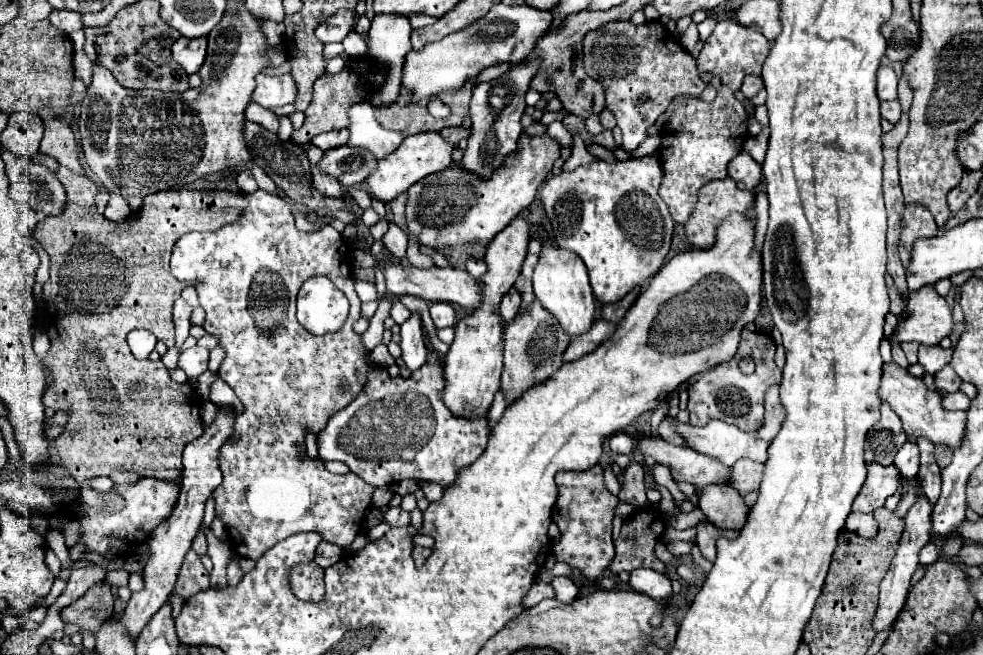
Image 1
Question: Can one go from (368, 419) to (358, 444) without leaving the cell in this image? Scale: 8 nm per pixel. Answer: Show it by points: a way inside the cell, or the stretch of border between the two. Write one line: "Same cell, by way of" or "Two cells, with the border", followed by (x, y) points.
Same cell, by way of (366, 432)

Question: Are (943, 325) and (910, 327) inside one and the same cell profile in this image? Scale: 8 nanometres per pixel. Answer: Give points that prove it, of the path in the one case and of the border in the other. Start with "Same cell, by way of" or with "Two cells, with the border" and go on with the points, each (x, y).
Same cell, by way of (932, 327)

